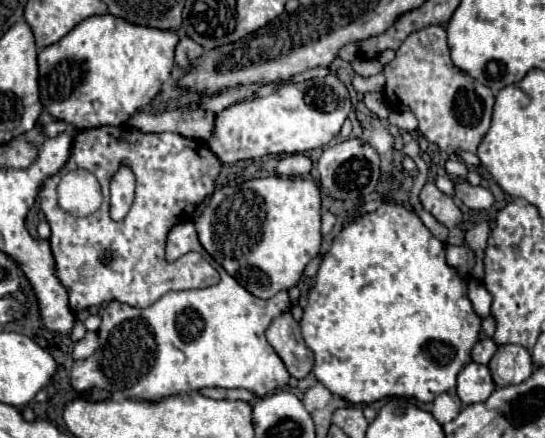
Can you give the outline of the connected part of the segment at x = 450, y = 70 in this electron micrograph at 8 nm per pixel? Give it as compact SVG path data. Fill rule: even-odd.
M428 25L410 33L396 51L396 57L384 67L384 77L384 95L388 103L394 107L396 97L408 107L418 119L418 131L430 143L436 143L446 153L456 153L458 149L476 151L478 143L490 129L494 95L486 85L474 81L450 61L444 27Z

